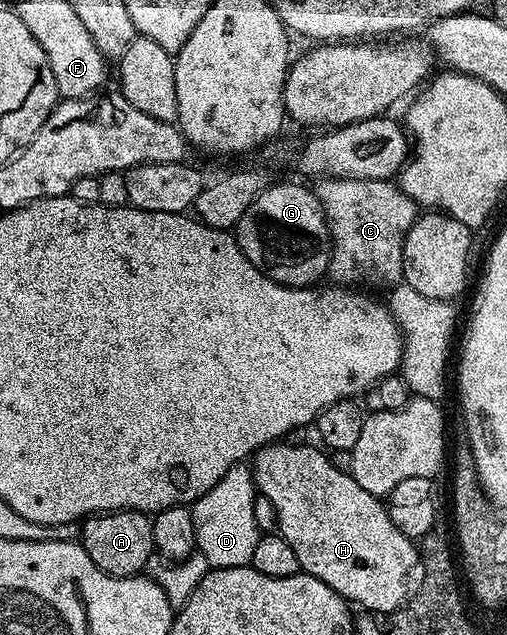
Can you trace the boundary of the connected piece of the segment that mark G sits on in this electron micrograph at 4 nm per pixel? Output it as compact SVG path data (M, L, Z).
M270 183L269 187L259 194L259 198L255 198L251 206L247 206L243 218L239 218L235 235L237 245L250 262L275 282L285 284L288 288L307 288L316 285L317 279L328 273L333 241L329 239L329 222L325 219L325 212L312 187L304 188L301 184Z

